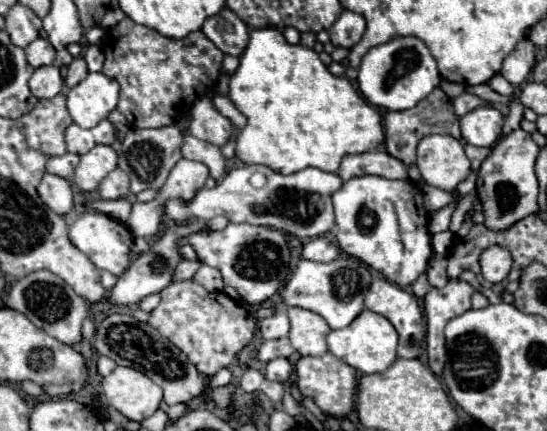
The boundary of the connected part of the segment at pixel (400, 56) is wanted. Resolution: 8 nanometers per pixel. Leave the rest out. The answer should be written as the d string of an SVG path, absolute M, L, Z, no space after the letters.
M396 37L384 45L372 47L360 63L358 87L364 99L388 111L406 111L432 93L440 83L440 73L428 47L416 37Z

